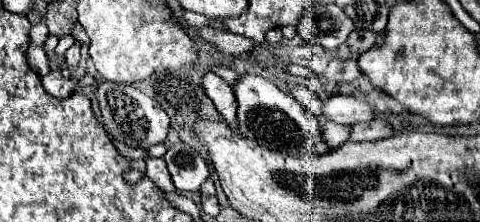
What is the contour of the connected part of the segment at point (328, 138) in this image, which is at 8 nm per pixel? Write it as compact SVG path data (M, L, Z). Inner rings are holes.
M328 124L328 126L322 126L322 138L324 142L332 148L338 148L342 146L346 140L348 140L348 134L350 134L350 126L334 126L334 124Z

